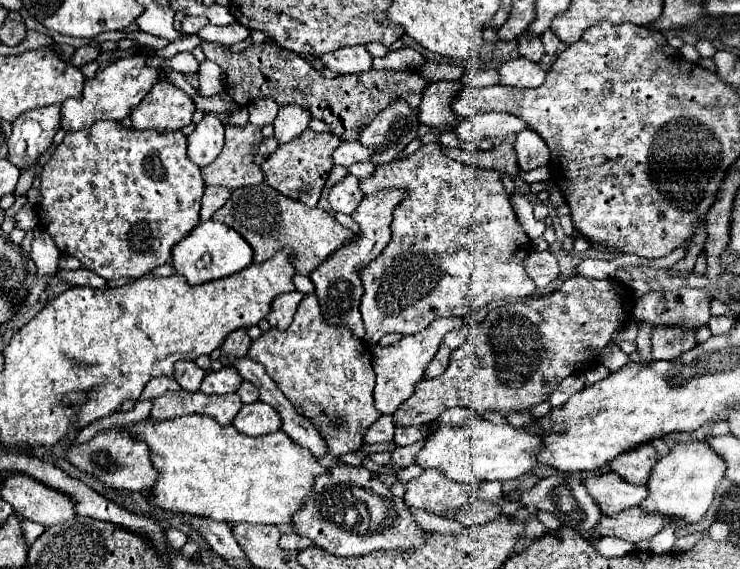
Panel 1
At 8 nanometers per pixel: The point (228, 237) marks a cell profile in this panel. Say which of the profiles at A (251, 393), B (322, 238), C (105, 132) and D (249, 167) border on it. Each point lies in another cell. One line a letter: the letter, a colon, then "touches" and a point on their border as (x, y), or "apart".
A: apart
B: touches (238, 233)
C: touches (181, 239)
D: apart

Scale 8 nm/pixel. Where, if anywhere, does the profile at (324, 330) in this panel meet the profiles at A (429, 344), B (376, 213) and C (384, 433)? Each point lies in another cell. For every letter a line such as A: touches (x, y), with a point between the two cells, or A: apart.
A: touches (374, 382)
B: touches (326, 320)
C: touches (368, 428)

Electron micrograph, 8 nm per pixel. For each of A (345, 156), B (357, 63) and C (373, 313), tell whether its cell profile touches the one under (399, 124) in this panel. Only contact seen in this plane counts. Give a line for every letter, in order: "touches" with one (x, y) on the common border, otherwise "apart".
A: touches (368, 147)
B: apart
C: touches (387, 162)

